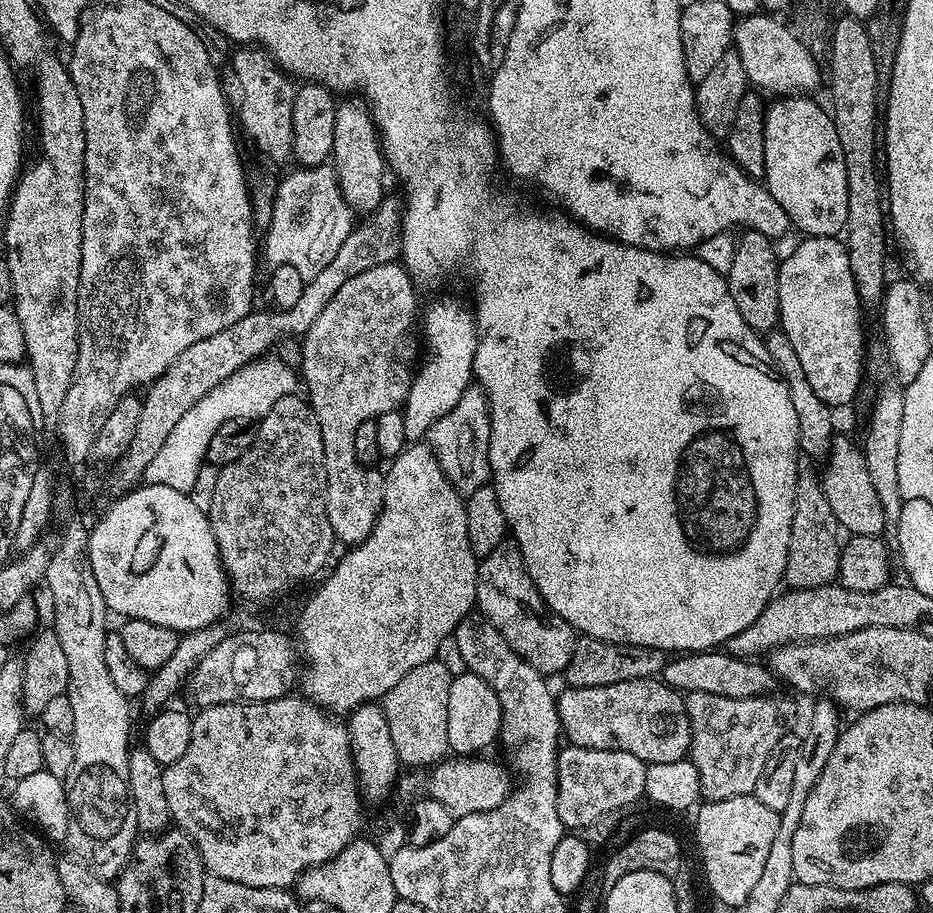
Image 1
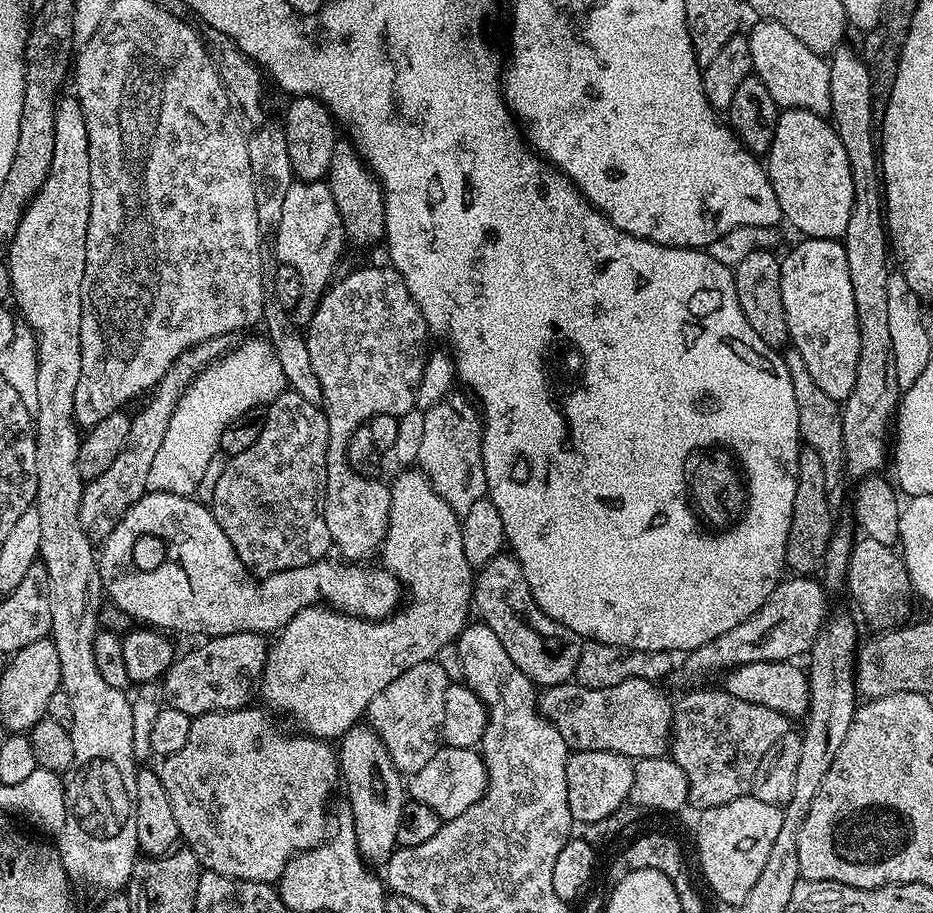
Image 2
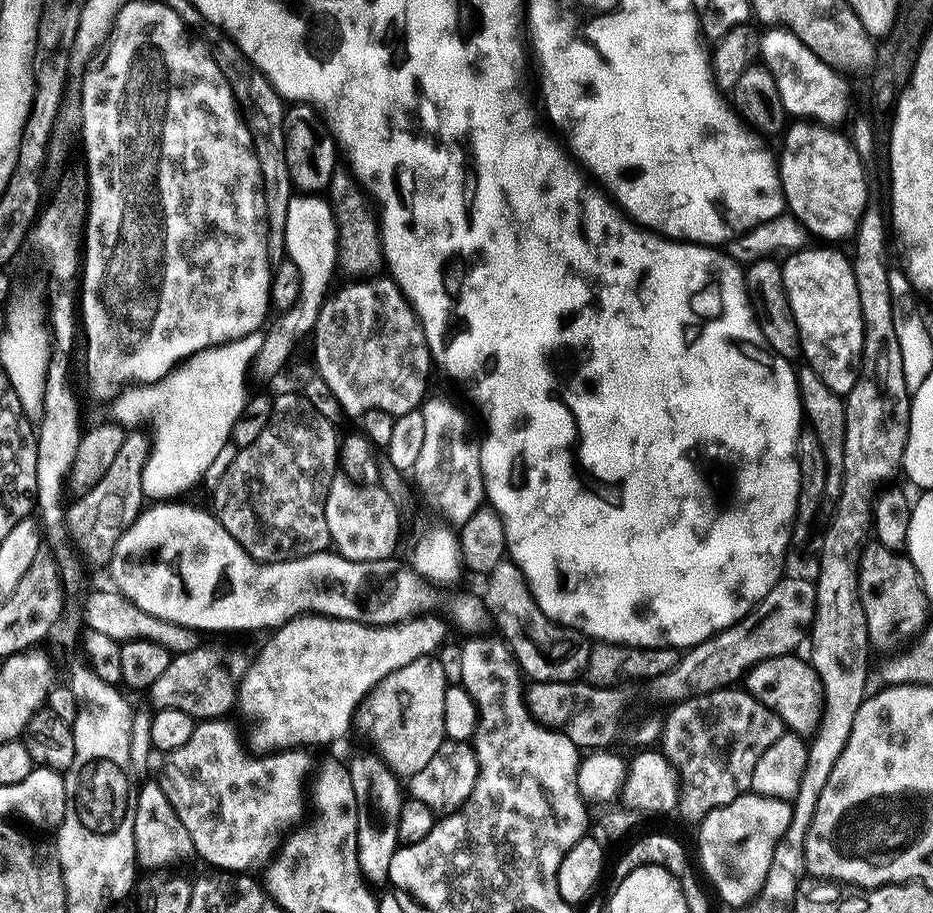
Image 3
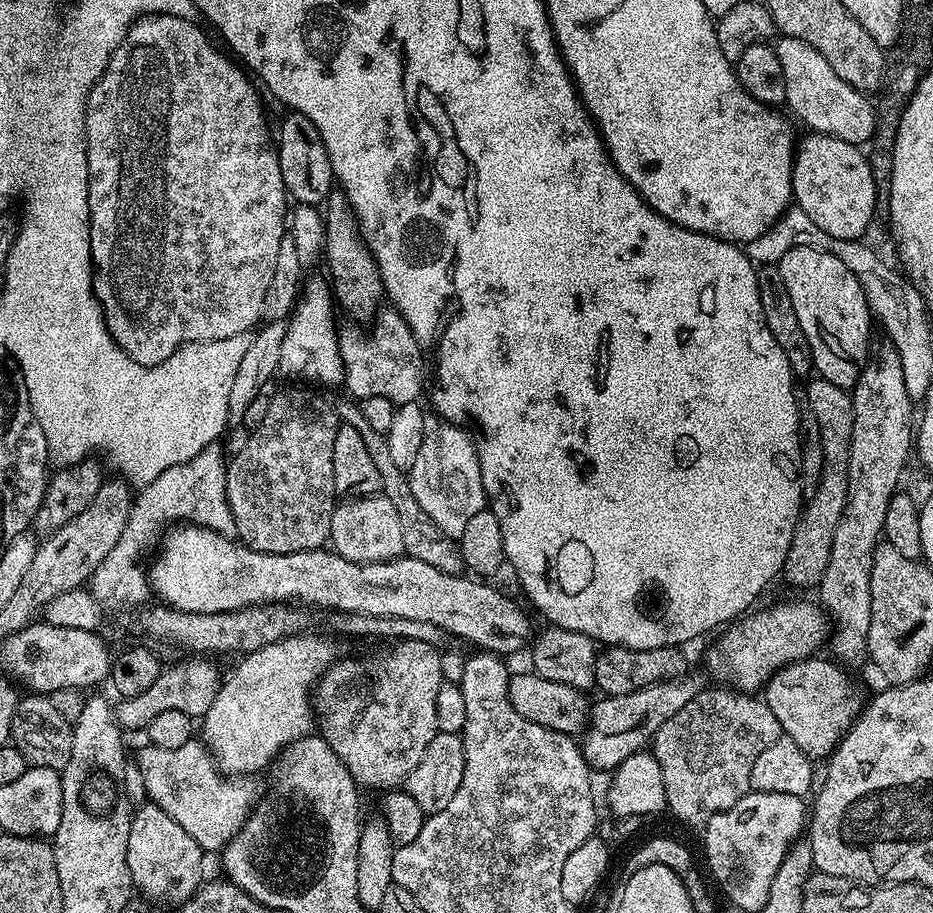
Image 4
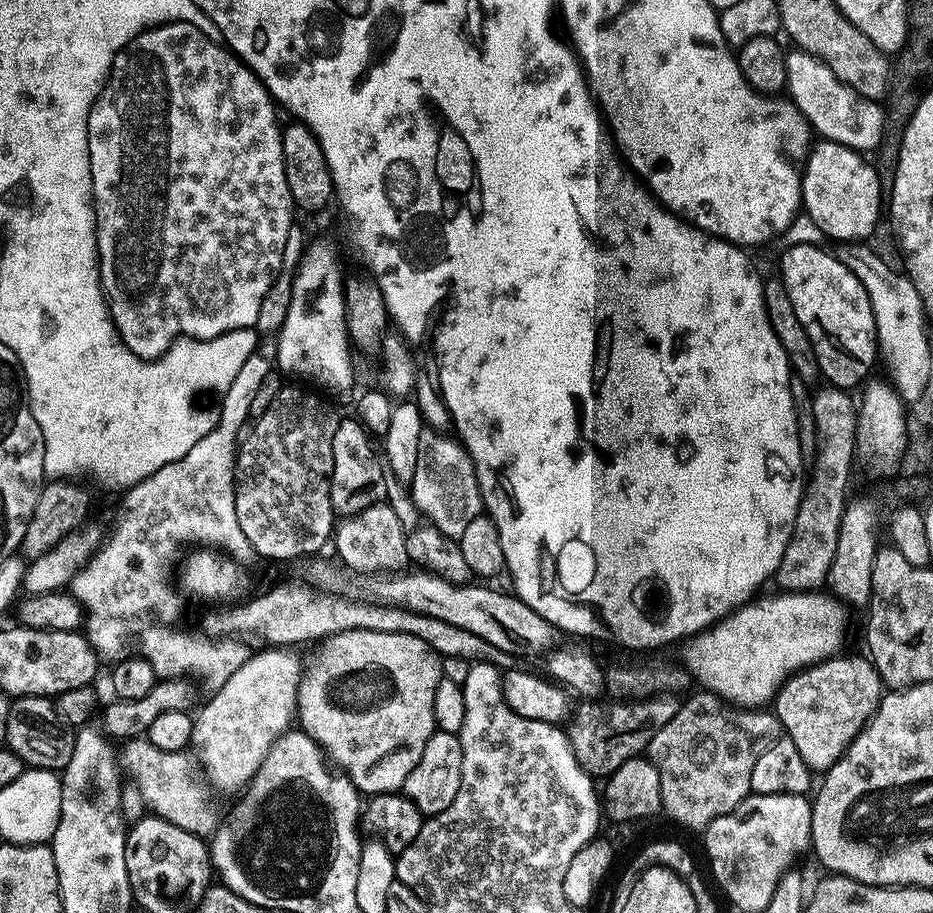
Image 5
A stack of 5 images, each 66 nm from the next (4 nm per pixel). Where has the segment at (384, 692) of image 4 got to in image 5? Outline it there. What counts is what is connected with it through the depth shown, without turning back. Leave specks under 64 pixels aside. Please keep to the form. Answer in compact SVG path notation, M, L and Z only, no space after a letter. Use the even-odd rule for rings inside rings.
M361 628L325 636L313 648L296 690L299 727L362 794L399 793L410 770L418 766L426 742L437 731L434 690L442 678L442 657L414 634Z

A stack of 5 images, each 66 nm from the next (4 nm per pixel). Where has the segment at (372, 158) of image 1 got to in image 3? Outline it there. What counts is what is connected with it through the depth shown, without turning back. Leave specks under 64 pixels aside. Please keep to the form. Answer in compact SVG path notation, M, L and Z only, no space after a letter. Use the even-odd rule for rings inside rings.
M338 170L330 178L326 199L332 205L336 223L336 263L348 278L375 278L385 271L384 247L380 241L377 213L351 171ZM369 204L369 205L368 205Z

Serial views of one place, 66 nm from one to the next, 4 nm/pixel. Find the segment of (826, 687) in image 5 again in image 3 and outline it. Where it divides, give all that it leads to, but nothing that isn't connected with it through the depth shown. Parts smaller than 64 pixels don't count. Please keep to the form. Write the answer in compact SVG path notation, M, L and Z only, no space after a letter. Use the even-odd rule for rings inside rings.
M789 654L787 656L775 656L769 660L760 660L754 667L749 668L743 677L743 687L756 699L761 700L774 714L780 716L785 729L796 733L797 736L811 737L819 727L824 710L824 687L820 684L820 678L812 669L807 659L799 660L799 655Z

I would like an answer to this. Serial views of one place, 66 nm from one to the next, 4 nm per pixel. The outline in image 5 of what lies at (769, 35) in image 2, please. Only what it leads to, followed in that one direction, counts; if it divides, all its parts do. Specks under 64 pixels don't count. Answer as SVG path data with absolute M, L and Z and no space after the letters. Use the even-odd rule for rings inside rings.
M792 50L787 53L787 95L808 117L812 130L821 138L859 152L875 151L883 141L887 119L879 101L866 99L809 52Z

